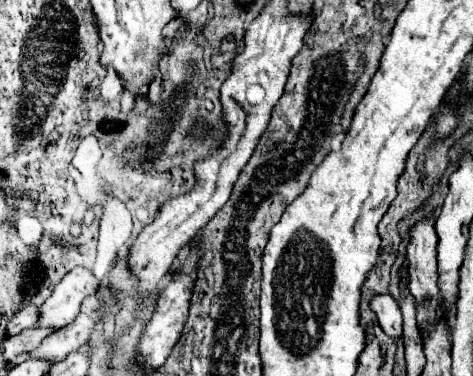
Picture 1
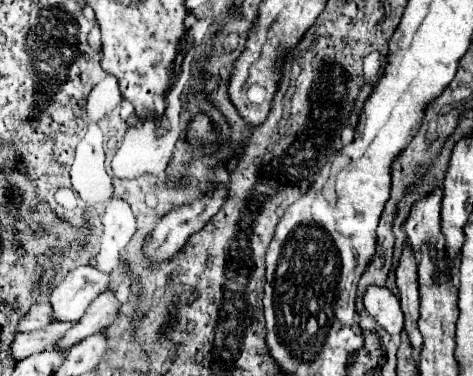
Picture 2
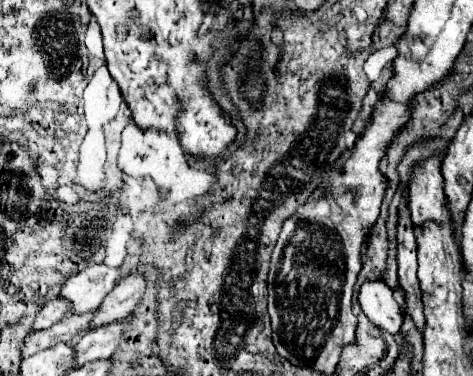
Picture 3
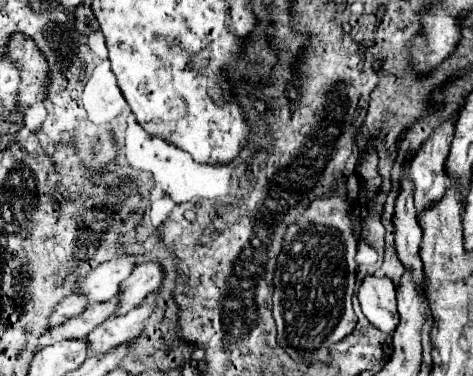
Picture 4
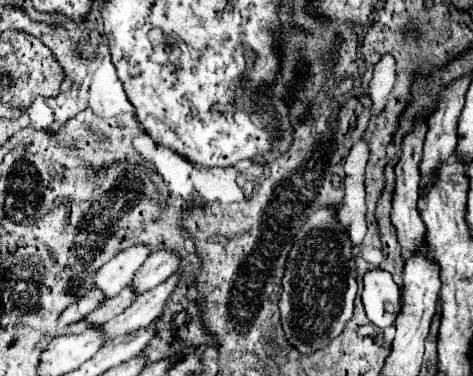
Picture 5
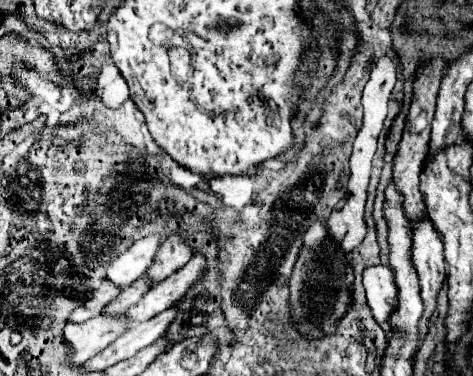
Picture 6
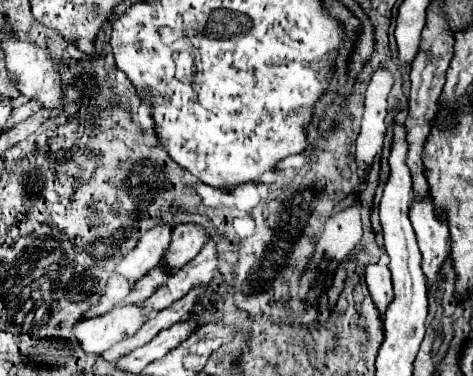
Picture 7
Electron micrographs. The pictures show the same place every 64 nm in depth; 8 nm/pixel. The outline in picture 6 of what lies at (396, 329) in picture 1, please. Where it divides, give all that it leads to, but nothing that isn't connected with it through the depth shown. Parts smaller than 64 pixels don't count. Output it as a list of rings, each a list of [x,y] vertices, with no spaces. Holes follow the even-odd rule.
[[[370,266],[364,270],[366,302],[378,324],[386,324],[388,316],[396,310],[396,282],[388,266]]]

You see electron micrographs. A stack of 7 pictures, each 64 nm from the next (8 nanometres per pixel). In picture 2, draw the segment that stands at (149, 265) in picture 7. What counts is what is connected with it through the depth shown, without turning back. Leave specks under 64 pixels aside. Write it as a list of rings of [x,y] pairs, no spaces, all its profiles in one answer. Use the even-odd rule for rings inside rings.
[[[78,266],[52,290],[52,322],[76,322],[86,308],[106,290],[110,276],[94,266]]]

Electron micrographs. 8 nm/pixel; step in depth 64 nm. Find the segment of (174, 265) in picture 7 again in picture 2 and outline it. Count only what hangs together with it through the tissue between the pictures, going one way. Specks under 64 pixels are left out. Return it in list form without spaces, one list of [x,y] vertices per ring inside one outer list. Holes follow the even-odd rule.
[[[102,292],[88,306],[88,312],[78,320],[78,324],[74,324],[60,340],[56,340],[54,348],[58,348],[60,352],[66,352],[70,346],[78,344],[80,340],[104,330],[104,326],[108,326],[116,320],[118,308],[120,308],[120,302],[116,300],[114,292]]]

